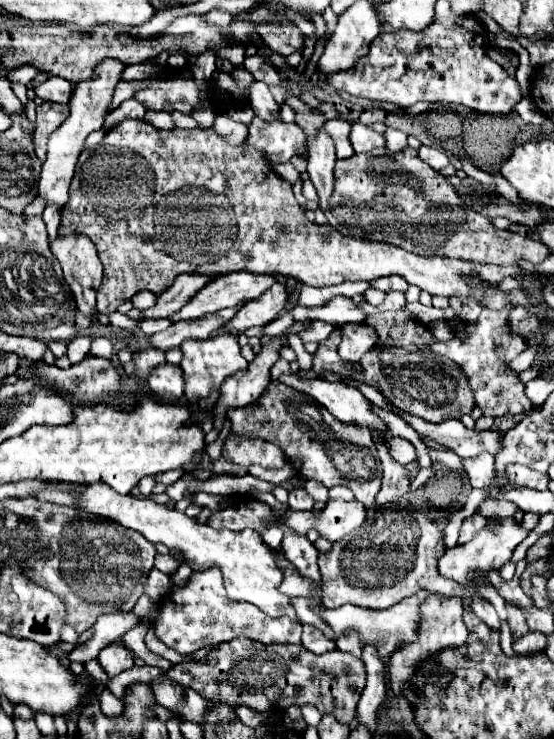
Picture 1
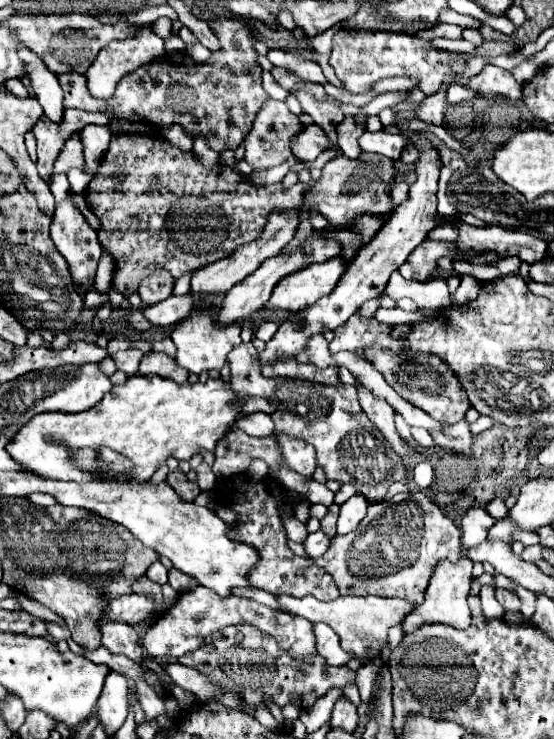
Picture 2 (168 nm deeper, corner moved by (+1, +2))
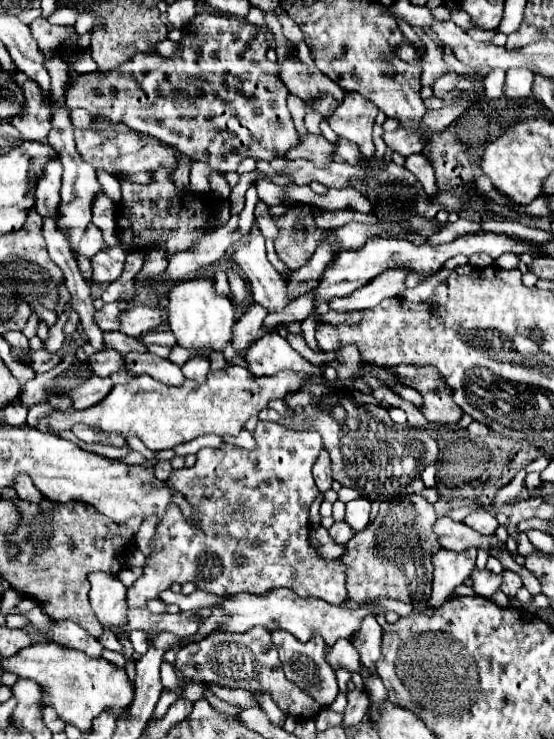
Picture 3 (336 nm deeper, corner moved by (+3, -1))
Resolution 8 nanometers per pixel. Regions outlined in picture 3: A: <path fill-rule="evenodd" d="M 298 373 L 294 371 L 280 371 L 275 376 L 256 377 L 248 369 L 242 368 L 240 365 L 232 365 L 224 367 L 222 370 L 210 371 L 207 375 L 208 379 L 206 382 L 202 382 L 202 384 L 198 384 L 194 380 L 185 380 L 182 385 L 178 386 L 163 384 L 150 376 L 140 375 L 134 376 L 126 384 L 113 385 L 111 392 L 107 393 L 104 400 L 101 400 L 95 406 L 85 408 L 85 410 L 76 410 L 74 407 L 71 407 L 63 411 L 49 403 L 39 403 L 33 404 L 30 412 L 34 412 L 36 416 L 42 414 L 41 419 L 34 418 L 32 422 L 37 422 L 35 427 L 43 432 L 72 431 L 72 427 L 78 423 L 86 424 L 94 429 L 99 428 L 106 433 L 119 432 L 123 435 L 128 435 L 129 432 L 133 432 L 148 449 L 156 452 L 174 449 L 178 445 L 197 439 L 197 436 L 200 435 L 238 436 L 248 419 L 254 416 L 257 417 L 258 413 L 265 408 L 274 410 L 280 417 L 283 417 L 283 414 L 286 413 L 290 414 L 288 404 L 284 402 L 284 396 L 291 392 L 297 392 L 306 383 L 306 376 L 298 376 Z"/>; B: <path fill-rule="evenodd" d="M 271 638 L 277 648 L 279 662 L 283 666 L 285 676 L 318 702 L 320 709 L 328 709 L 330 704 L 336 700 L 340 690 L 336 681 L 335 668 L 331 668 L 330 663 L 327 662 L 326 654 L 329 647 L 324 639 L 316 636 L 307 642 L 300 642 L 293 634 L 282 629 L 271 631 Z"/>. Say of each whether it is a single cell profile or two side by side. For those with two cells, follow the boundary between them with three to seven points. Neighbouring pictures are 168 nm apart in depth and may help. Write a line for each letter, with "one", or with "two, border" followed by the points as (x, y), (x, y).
A: one
B: one

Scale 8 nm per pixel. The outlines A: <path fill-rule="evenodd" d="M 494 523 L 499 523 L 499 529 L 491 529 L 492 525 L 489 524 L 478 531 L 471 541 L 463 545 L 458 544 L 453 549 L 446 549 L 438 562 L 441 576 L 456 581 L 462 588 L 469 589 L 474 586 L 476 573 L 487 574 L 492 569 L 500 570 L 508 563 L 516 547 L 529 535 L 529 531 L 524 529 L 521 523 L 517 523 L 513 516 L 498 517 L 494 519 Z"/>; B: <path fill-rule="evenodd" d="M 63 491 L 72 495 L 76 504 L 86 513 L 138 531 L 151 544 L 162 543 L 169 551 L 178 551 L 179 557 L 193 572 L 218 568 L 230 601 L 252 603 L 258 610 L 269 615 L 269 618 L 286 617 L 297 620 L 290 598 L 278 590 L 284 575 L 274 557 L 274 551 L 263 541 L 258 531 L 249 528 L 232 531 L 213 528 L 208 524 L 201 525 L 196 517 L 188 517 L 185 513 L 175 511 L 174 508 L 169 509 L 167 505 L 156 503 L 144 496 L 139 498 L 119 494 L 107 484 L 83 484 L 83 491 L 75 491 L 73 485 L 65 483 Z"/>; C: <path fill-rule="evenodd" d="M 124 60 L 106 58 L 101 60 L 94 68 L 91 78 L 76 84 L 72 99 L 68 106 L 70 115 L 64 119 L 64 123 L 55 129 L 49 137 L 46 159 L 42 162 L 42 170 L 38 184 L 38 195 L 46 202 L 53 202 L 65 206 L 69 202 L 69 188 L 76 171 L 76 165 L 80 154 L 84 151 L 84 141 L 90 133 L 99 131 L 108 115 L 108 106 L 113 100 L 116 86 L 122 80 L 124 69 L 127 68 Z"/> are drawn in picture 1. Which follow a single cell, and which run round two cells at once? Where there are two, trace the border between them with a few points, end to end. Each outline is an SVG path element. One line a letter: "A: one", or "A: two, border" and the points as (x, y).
A: one
B: one
C: one

